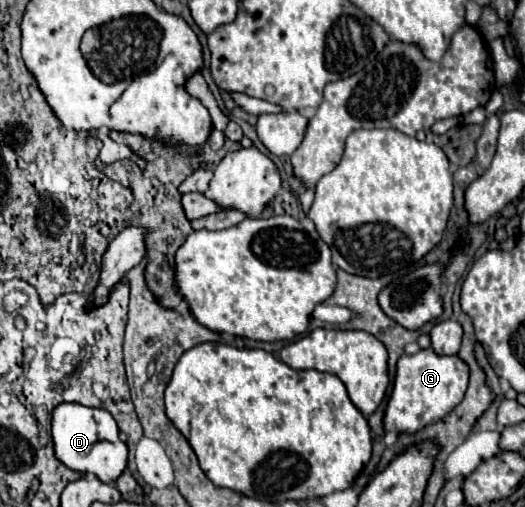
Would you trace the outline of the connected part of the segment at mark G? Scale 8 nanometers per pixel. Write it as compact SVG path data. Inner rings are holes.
M432 348L414 356L402 356L396 366L394 388L384 412L384 430L396 434L416 434L424 426L438 422L464 398L468 386L468 366L458 356L438 356Z

